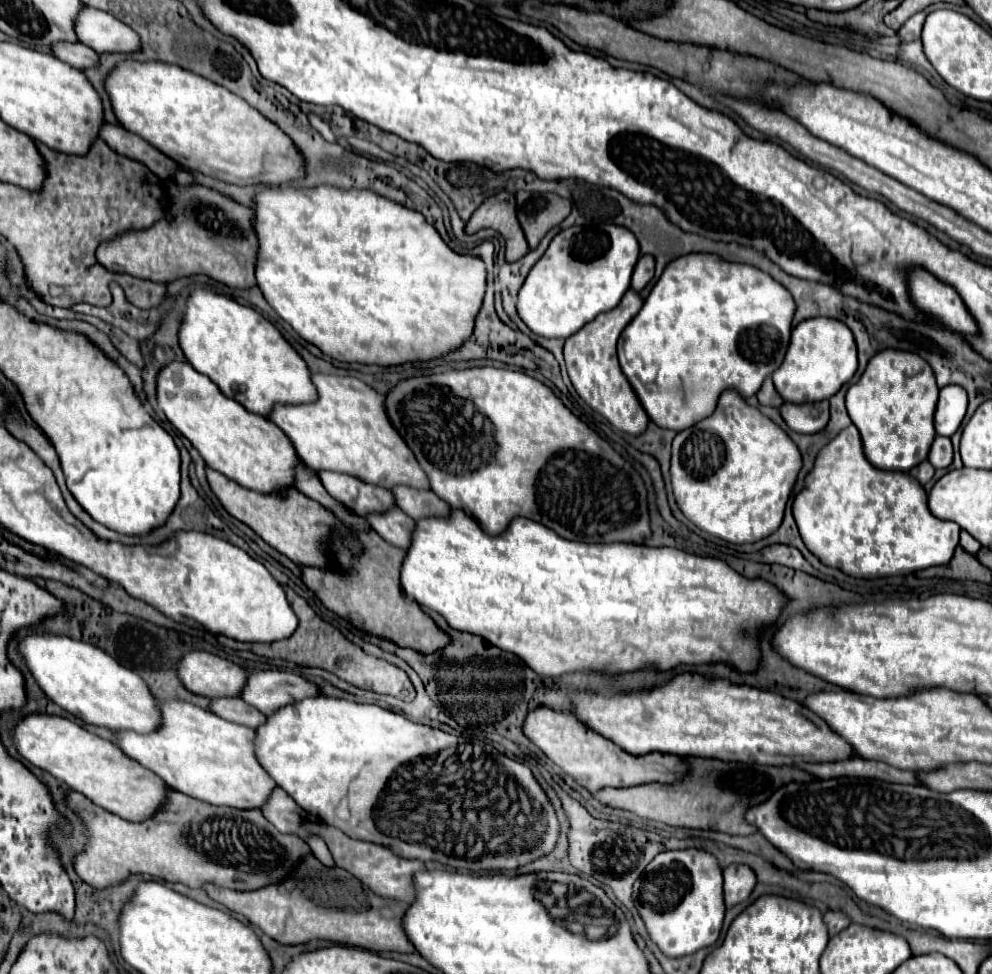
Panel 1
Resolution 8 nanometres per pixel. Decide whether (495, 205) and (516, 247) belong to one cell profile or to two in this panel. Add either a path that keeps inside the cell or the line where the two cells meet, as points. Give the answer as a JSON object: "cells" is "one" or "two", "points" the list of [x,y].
{"cells":"one","points":[[510,226]]}

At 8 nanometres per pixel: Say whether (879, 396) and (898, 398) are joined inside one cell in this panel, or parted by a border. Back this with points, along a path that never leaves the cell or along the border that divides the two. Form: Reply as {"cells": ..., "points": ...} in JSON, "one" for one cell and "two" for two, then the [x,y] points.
{"cells":"one","points":[[889,398]]}

